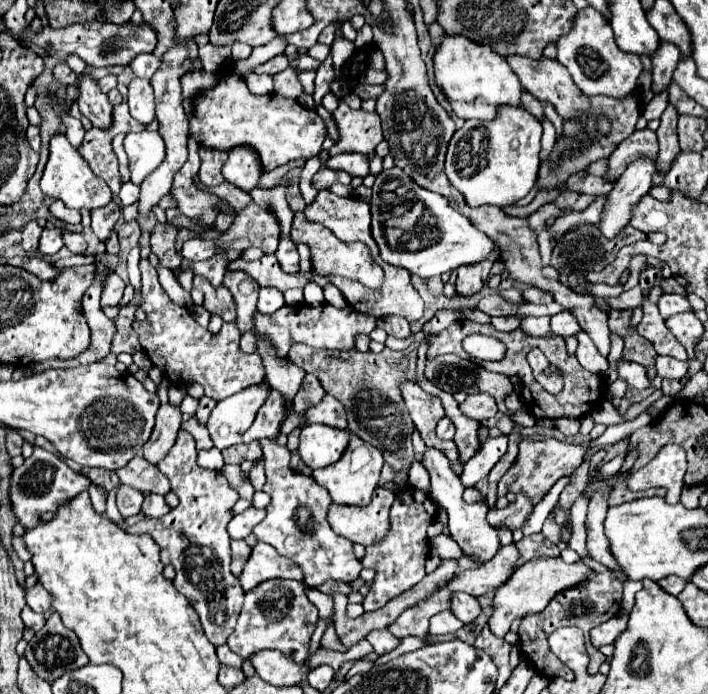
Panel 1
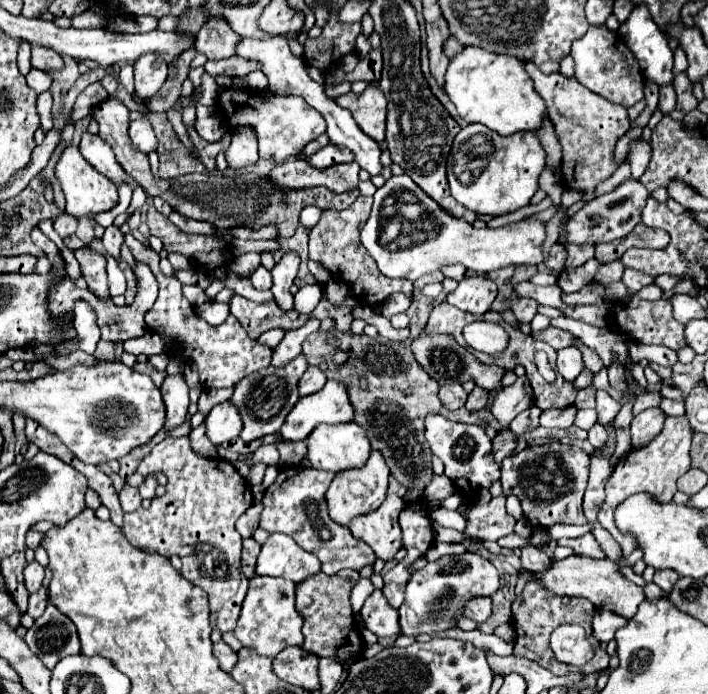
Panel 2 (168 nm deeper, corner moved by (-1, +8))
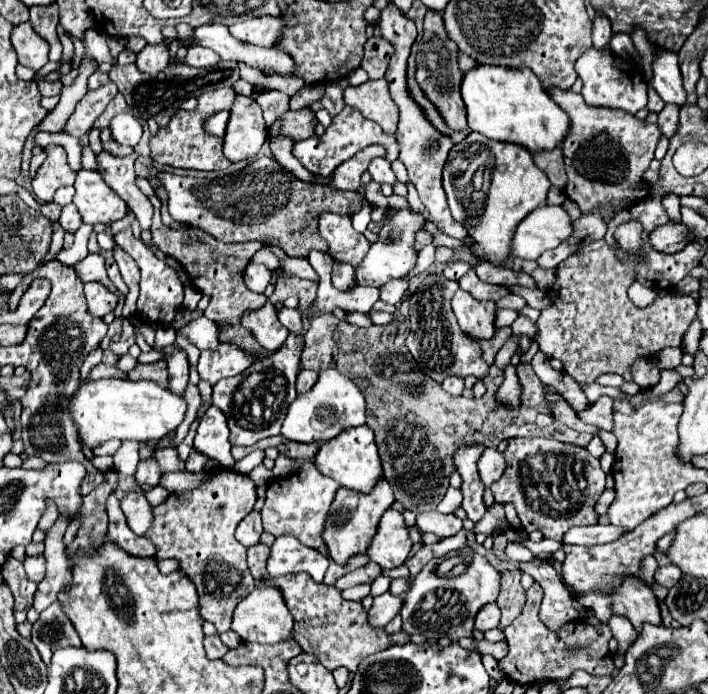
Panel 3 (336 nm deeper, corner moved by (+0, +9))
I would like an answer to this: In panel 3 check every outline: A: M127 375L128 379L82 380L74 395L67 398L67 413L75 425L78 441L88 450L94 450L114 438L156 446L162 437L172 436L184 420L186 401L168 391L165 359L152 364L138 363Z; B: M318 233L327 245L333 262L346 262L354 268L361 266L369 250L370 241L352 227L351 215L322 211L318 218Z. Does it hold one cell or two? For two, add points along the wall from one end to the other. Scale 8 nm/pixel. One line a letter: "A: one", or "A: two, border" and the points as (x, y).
A: two, border (128, 379), (150, 379), (166, 388)
B: one

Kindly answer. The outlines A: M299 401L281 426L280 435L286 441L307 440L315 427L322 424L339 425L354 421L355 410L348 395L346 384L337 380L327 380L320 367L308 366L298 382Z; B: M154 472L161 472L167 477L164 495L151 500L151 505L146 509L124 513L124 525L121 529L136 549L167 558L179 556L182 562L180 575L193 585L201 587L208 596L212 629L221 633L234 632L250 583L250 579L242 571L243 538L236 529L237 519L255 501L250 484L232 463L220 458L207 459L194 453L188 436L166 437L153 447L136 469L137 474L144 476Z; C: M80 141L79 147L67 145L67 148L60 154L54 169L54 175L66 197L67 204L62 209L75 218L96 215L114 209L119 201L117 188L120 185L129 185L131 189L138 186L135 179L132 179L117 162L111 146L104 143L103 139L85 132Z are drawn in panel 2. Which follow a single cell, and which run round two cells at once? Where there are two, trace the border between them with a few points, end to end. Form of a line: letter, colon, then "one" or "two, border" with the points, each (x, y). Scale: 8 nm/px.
A: two, border (327, 380), (318, 390), (300, 397)
B: one
C: two, border (78, 147), (80, 154), (117, 187)

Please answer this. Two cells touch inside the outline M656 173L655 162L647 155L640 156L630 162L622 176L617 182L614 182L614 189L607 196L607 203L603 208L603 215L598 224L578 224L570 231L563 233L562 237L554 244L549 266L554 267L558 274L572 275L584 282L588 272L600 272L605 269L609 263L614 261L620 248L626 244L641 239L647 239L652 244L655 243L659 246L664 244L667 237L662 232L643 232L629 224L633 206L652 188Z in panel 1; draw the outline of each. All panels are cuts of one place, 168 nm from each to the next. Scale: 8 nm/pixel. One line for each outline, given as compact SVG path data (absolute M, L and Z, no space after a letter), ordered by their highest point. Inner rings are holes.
M647 155L630 162L622 176L607 196L603 215L598 222L599 232L607 239L619 235L624 226L629 225L635 203L640 201L653 186L656 174L654 160Z
M578 224L570 229L570 231L563 233L562 237L554 244L554 249L552 249L551 254L552 259L550 259L549 266L554 267L554 269L558 271L558 274L572 275L581 282L584 282L588 272L602 271L609 263L614 261L620 248L641 239L647 239L647 241L650 241L652 244L655 243L660 246L666 242L667 237L662 232L643 232L635 229L635 227L629 224L624 226L621 234L607 239L599 232L598 224Z

